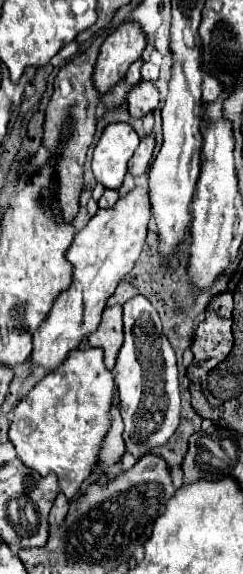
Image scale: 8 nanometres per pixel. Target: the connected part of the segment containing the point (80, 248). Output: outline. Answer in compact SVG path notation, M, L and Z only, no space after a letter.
M134 187L126 197L110 209L98 209L90 223L78 231L66 257L72 263L72 283L62 295L56 297L50 313L44 317L40 327L34 333L34 351L32 351L32 369L44 367L46 371L56 369L72 349L78 349L80 341L96 331L100 315L106 307L110 295L124 279L124 275L134 267L150 221L150 199L144 187Z

